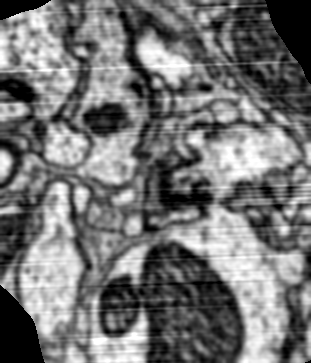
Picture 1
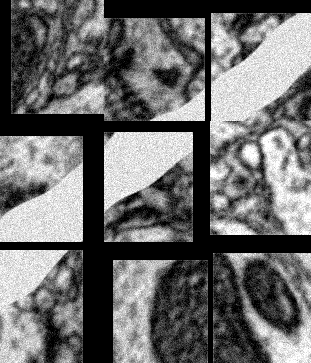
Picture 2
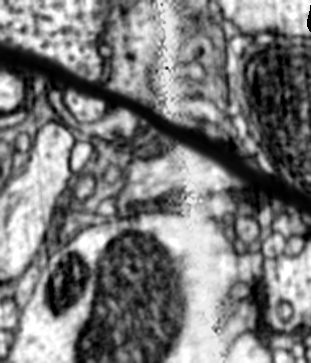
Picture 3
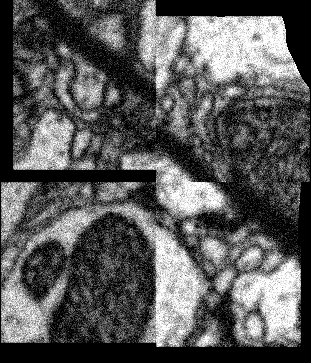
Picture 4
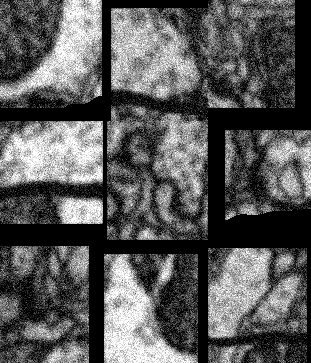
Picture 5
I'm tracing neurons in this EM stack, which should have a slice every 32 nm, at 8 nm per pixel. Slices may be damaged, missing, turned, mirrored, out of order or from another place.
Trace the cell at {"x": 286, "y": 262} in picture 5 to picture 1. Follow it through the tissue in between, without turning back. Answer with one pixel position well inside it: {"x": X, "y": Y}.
{"x": 82, "y": 193}

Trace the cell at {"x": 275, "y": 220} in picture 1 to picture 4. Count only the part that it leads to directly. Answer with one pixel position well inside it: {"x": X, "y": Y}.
{"x": 215, "y": 250}

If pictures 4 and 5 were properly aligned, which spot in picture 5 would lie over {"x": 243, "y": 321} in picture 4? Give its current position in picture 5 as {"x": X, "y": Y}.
{"x": 279, "y": 179}

